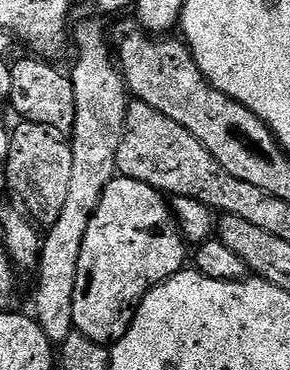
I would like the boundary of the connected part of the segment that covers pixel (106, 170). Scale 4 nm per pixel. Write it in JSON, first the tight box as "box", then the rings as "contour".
{"box":[35,25,131,347],"contour":[[[81,25],[75,29],[77,62],[71,68],[75,87],[75,123],[71,130],[73,162],[71,187],[67,190],[67,204],[63,215],[48,226],[41,242],[41,255],[35,270],[37,276],[37,322],[43,327],[47,339],[60,347],[67,335],[75,332],[75,275],[79,275],[79,251],[83,251],[83,237],[87,223],[99,207],[99,199],[117,172],[119,143],[125,138],[125,124],[129,114],[131,94],[125,84],[118,62],[109,54],[109,41],[101,25]]]}

